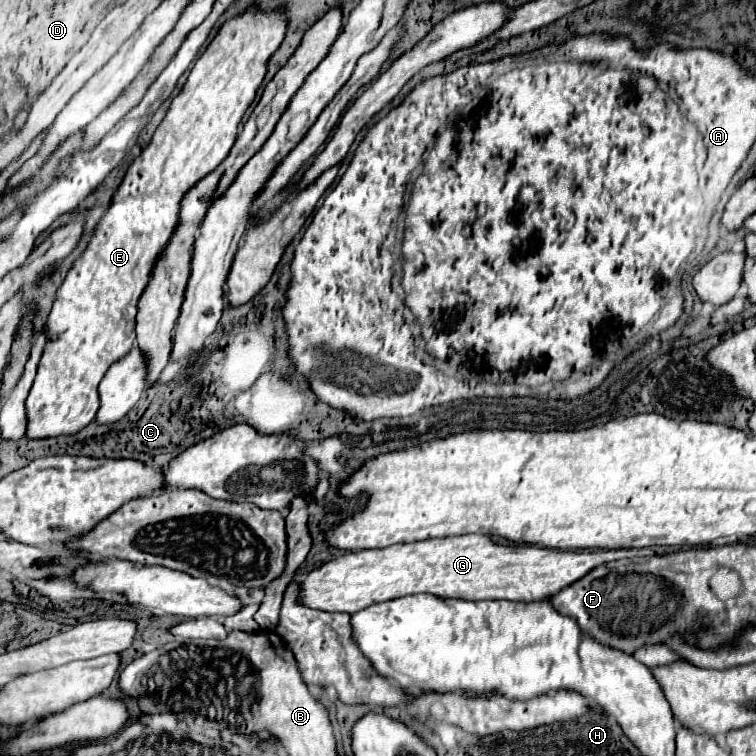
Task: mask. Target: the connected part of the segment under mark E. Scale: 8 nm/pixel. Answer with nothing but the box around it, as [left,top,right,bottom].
[27,7,287,439]

